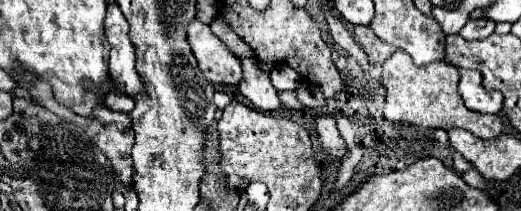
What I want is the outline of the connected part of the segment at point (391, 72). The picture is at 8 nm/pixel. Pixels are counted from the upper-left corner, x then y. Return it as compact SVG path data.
M395 51L385 63L383 63L383 87L387 89L385 97L385 117L395 123L411 123L419 127L429 129L465 129L473 133L479 139L495 139L501 135L503 125L497 115L483 115L467 109L463 105L463 99L459 97L457 85L459 85L459 71L457 67L433 61L431 65L417 67L411 57L403 51Z

